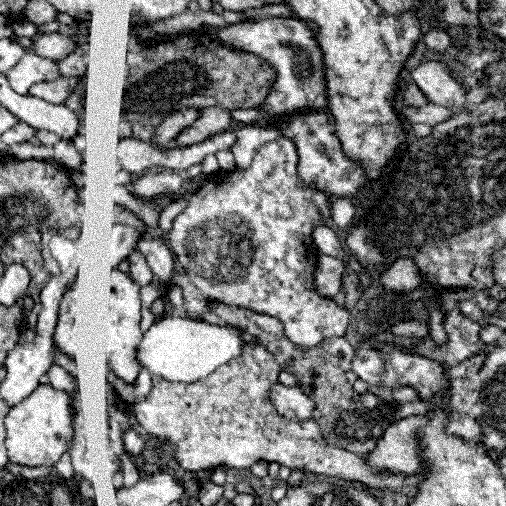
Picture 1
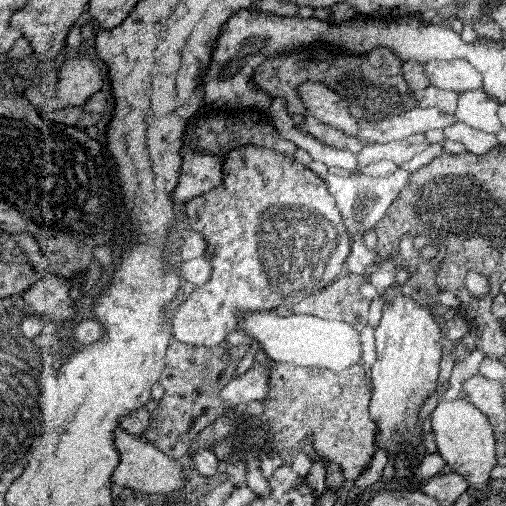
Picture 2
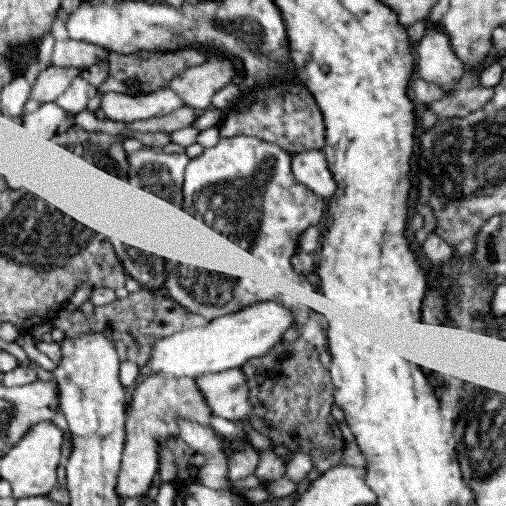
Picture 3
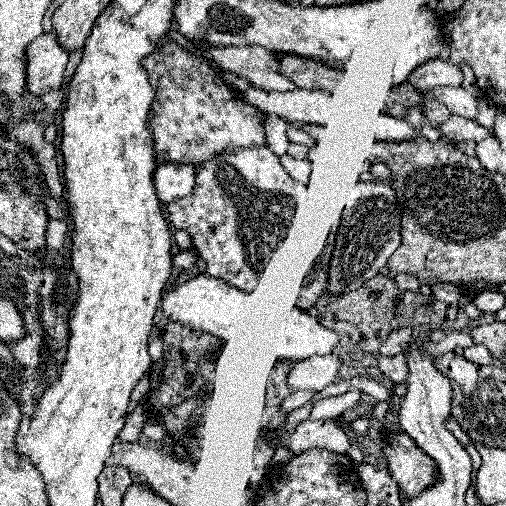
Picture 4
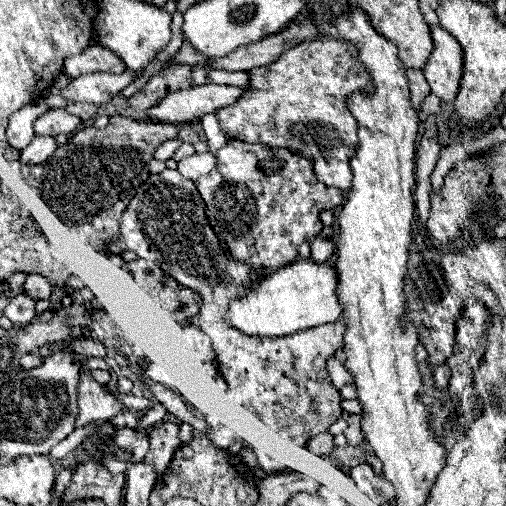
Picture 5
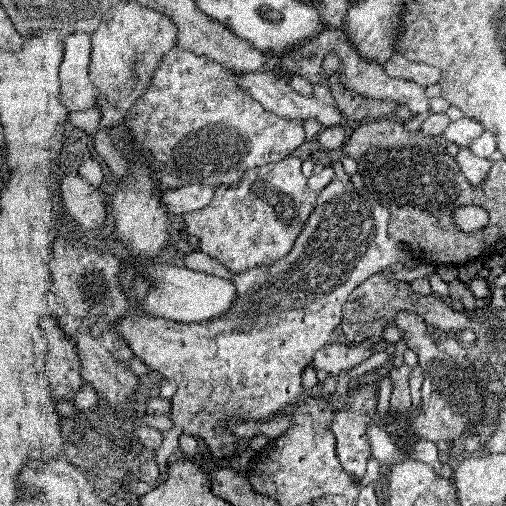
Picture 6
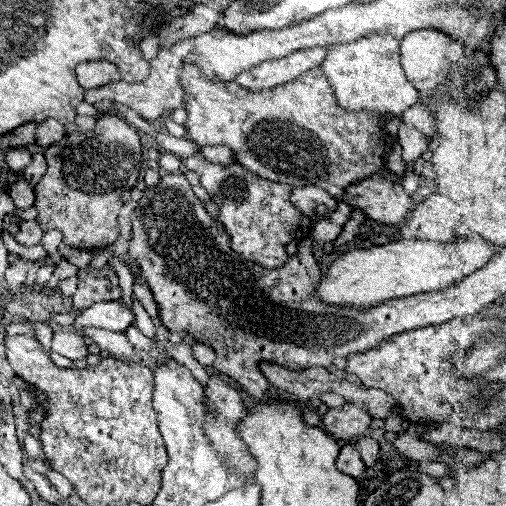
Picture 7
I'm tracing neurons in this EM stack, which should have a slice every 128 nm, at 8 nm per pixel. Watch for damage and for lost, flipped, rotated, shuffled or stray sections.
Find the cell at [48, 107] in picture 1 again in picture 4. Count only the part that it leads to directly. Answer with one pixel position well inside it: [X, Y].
[318, 107]

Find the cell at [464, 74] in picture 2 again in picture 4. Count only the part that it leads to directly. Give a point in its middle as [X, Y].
[437, 72]

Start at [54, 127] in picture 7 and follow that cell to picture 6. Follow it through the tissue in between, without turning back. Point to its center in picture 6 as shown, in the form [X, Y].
[432, 127]

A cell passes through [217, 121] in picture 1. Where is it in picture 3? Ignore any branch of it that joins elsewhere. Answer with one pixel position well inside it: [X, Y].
[169, 123]

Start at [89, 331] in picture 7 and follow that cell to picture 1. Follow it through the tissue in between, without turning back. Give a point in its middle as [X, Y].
[288, 401]

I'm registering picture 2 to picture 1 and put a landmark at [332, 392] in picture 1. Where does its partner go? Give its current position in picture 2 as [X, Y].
[183, 392]

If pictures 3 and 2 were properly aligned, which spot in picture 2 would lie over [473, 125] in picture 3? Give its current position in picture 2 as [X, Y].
[40, 145]

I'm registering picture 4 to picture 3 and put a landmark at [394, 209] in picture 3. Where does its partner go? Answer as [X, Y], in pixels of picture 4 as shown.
[90, 215]

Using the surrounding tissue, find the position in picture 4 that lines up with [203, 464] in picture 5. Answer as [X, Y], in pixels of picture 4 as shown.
[318, 464]

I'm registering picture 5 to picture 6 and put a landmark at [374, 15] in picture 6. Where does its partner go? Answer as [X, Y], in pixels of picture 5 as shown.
[137, 8]

